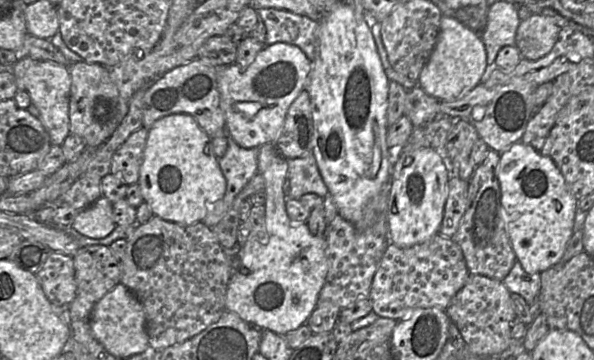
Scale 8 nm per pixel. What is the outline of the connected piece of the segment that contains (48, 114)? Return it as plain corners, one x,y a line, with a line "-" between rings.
34,60
25,74
25,91
39,110
39,120
47,131
52,145
60,145
70,134
69,100
71,76
69,67
53,61

